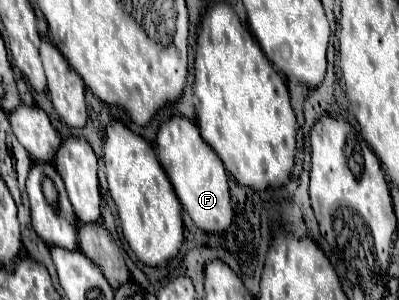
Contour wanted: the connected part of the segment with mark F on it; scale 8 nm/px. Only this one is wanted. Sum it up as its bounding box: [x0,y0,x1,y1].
[157,115,233,233]

